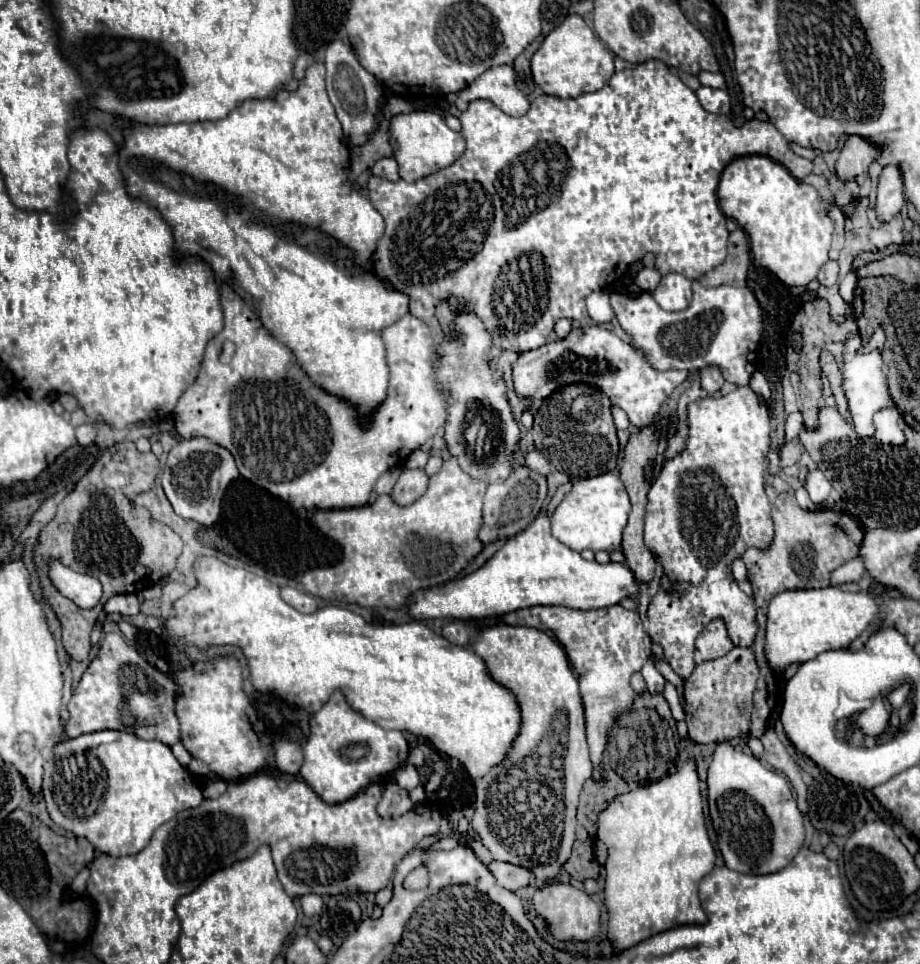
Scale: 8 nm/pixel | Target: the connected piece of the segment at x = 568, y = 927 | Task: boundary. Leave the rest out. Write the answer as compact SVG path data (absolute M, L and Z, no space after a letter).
M547 884L533 894L535 912L545 920L547 932L559 942L589 942L599 932L599 906L571 884Z

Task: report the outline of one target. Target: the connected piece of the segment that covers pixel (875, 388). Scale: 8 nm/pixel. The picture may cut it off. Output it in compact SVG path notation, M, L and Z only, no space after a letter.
M859 334L849 338L845 342L845 354L843 354L843 364L841 364L841 374L843 374L843 390L849 402L849 412L851 412L851 420L855 424L855 430L861 436L873 436L873 424L871 418L879 408L885 406L895 406L895 402L891 400L889 392L887 392L887 384L885 384L885 376L883 376L883 360L881 360L881 352L873 350L867 354L857 354L861 348L861 338Z

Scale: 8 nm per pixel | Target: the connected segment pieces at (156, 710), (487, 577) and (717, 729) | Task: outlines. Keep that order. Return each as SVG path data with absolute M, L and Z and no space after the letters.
M107 634L97 658L85 670L73 698L69 702L69 722L65 732L69 738L77 738L87 732L121 730L133 732L145 740L159 740L173 746L181 740L179 722L175 714L175 698L179 684L165 672L151 666L133 646L129 646L121 634Z
M543 510L531 526L527 526L521 534L515 538L507 540L479 570L451 580L443 586L427 588L427 590L417 590L411 594L413 602L409 604L409 616L413 620L429 620L429 618L451 618L451 620L483 620L489 616L503 616L513 610L521 608L531 608L531 606L567 606L567 608L579 608L579 610L597 610L597 608L607 608L613 604L619 604L623 598L629 598L637 592L639 582L635 580L633 572L625 564L597 564L583 560L577 552L571 548L563 546L559 540L551 536L549 528L549 516Z
M735 646L725 656L697 664L691 678L685 680L683 708L689 738L699 744L725 742L733 738L745 738L751 728L753 690L759 678L759 666L751 648Z

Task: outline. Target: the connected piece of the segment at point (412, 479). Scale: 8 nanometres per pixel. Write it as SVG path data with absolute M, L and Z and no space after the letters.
M403 470L391 492L393 502L399 506L413 504L427 490L427 480L429 476L423 470Z

